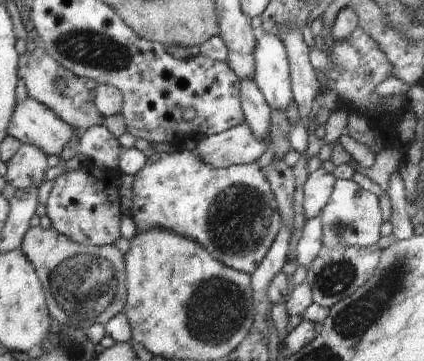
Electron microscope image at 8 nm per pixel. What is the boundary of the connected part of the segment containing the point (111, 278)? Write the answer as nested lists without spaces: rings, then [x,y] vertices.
[[[35,226],[27,230],[20,248],[42,283],[50,317],[63,327],[105,325],[114,315],[124,311],[126,267],[124,255],[117,246],[84,246],[52,227],[44,230]]]

